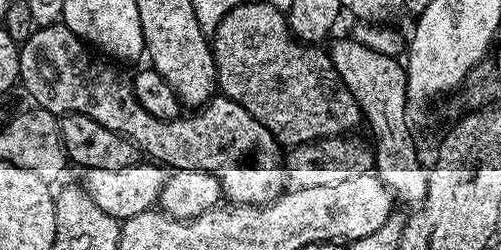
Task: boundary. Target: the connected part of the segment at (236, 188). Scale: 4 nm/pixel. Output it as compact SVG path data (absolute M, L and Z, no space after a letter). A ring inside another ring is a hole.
M64 23L34 28L30 37L21 43L19 48L21 50L19 81L22 86L25 84L26 91L33 96L32 104L36 108L46 109L56 115L66 113L87 115L95 119L95 123L103 123L107 131L115 131L126 137L150 162L160 163L174 170L198 169L215 175L215 179L221 184L221 191L226 202L235 205L268 205L269 202L276 200L286 192L287 178L282 146L273 138L271 131L267 131L267 127L259 123L259 119L255 119L242 105L235 103L229 97L214 95L206 105L190 112L188 114L190 117L182 115L175 121L155 119L155 115L148 113L139 103L139 99L135 99L132 80L128 76L124 77L116 69L116 64L110 63L104 56L94 52Z

